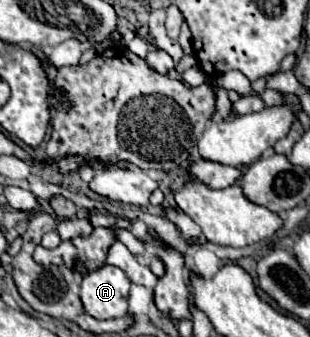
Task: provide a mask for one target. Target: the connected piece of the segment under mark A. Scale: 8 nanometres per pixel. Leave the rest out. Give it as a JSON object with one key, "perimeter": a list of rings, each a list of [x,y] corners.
{"perimeter":[[[104,265],[88,273],[80,283],[80,299],[94,319],[116,319],[128,315],[130,279],[118,267]]]}

